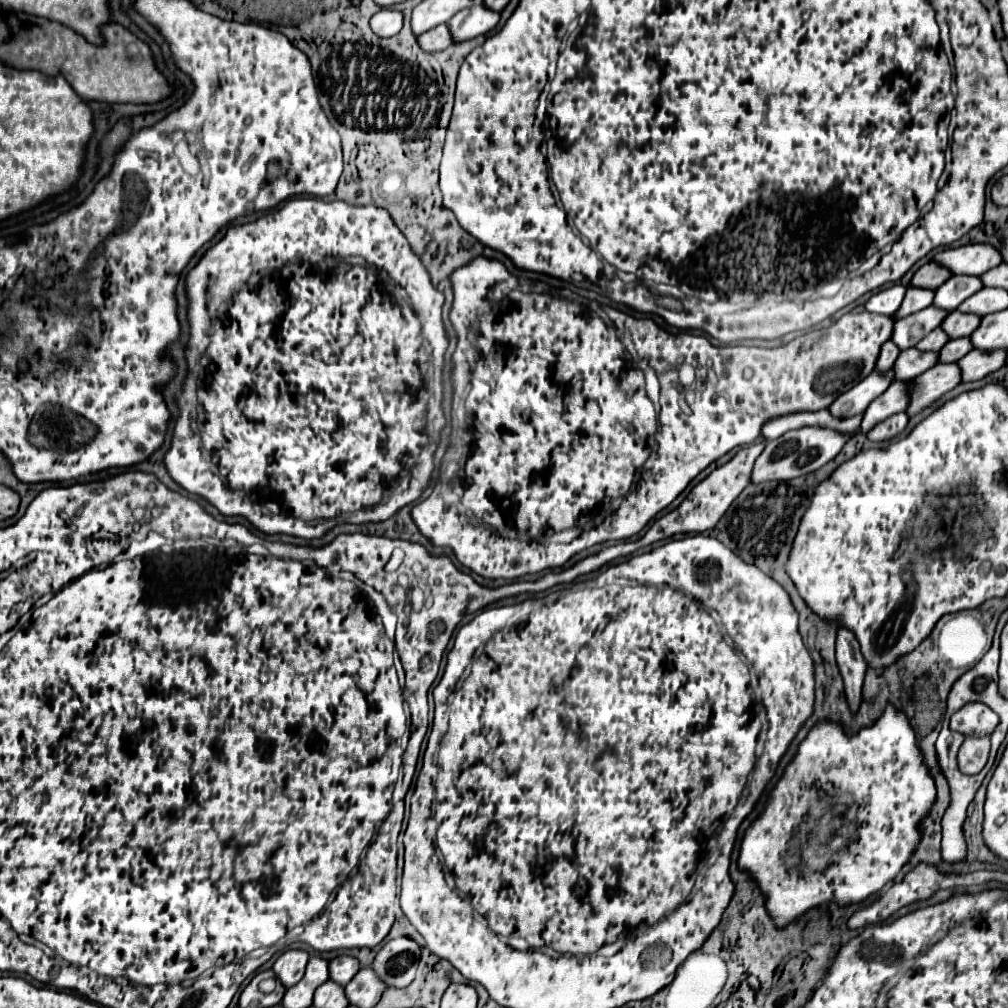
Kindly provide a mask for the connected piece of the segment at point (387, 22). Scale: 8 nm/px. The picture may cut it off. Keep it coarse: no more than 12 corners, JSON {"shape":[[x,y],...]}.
{"shape":[[382,9],[370,21],[380,37],[396,35],[404,15],[396,9]]}

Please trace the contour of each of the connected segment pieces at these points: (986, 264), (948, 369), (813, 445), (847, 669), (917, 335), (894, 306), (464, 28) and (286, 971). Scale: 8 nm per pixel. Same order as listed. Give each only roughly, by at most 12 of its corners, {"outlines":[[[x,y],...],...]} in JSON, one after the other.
{"outlines":[[[986,243],[934,257],[954,275],[982,275],[1002,263]],[[958,363],[912,379],[912,417],[960,383]],[[798,429],[768,441],[752,483],[788,481],[832,461],[860,433]],[[838,629],[836,663],[850,711],[862,701],[866,663],[848,629]],[[934,305],[896,319],[892,341],[914,347],[948,313]],[[892,285],[874,293],[866,311],[894,317],[906,289]],[[472,5],[448,21],[454,41],[490,33],[500,13]],[[284,951],[272,969],[286,987],[302,979],[308,953]]]}

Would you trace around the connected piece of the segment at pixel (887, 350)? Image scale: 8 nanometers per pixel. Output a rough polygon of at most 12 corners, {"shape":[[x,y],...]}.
{"shape":[[892,341],[884,343],[876,369],[890,369],[900,349]]}

